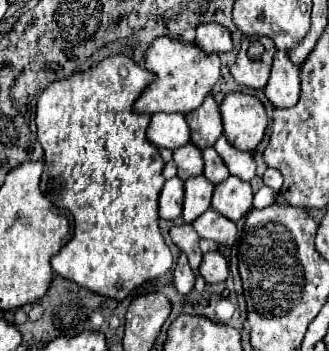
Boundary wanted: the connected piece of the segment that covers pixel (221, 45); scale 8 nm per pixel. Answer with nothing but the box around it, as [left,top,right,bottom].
[195,23,233,53]

